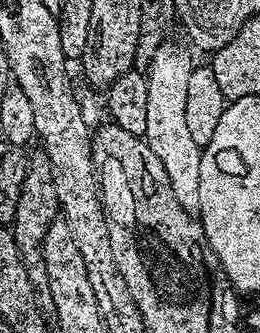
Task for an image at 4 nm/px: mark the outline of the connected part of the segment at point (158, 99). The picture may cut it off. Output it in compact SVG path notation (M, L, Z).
M161 42L156 48L152 67L146 72L148 77L148 93L146 96L146 133L143 140L148 148L162 161L162 169L166 169L166 177L170 177L170 189L174 189L174 197L189 213L199 212L198 181L202 181L201 148L194 145L186 125L186 92L190 81L190 73L194 66L193 52L180 43Z

